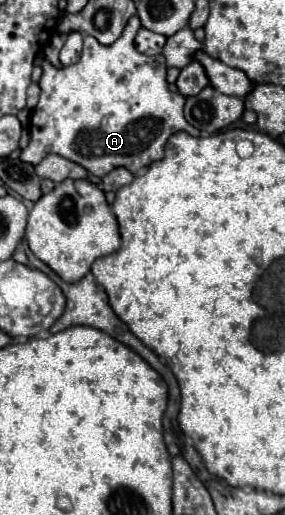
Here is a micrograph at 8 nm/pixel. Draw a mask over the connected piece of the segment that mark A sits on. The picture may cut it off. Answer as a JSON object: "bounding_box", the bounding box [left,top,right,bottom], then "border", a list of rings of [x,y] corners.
{"bounding_box":[21,16,199,176],"border":[[[133,16],[121,38],[109,46],[101,46],[97,38],[87,36],[85,48],[77,64],[57,68],[49,60],[41,64],[43,76],[39,80],[41,98],[35,110],[31,112],[29,132],[31,140],[29,146],[21,152],[21,160],[37,166],[47,154],[59,154],[71,162],[81,164],[95,176],[105,176],[117,166],[125,166],[129,172],[137,174],[139,170],[147,168],[149,164],[163,158],[165,142],[175,132],[187,132],[191,136],[199,136],[199,130],[193,128],[185,116],[183,116],[183,104],[185,98],[179,92],[171,92],[165,80],[165,58],[163,54],[157,56],[145,56],[135,50],[133,40],[137,30],[141,28],[141,22],[137,16]]]}

